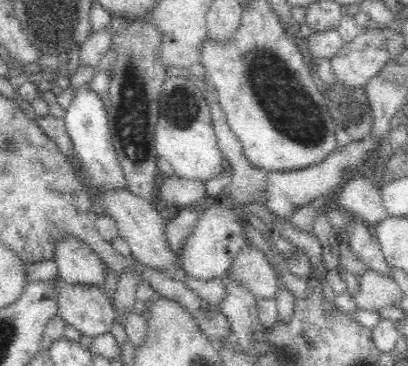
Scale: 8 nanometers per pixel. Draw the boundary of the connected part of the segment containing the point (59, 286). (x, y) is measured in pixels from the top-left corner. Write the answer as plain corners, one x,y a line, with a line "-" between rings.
59,276
54,279
57,315
66,324
92,338
111,331
115,310
99,286
67,283

